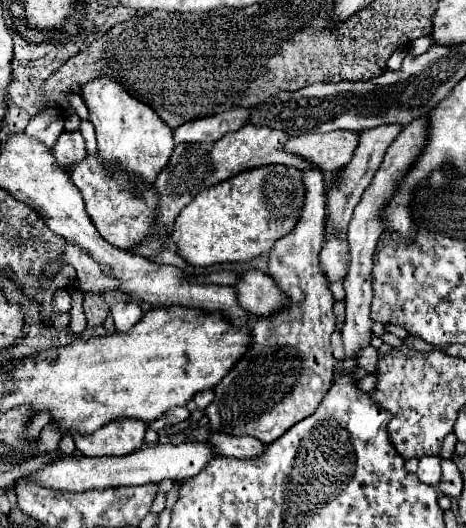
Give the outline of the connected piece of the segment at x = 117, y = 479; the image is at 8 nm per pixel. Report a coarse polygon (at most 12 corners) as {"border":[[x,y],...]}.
{"border":[[207,443],[127,457],[65,457],[31,473],[59,491],[179,481],[215,453]]}

